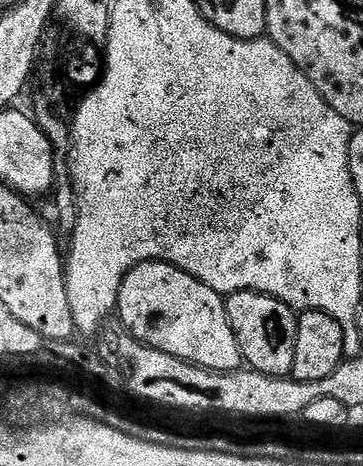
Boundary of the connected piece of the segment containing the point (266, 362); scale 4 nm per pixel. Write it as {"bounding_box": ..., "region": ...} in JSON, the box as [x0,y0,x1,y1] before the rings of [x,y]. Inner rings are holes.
{"bounding_box":[226,290,298,378],"region":[[[252,290],[237,292],[226,299],[229,324],[237,336],[239,351],[250,369],[274,378],[288,377],[296,355],[298,320],[296,311],[273,296]]]}

